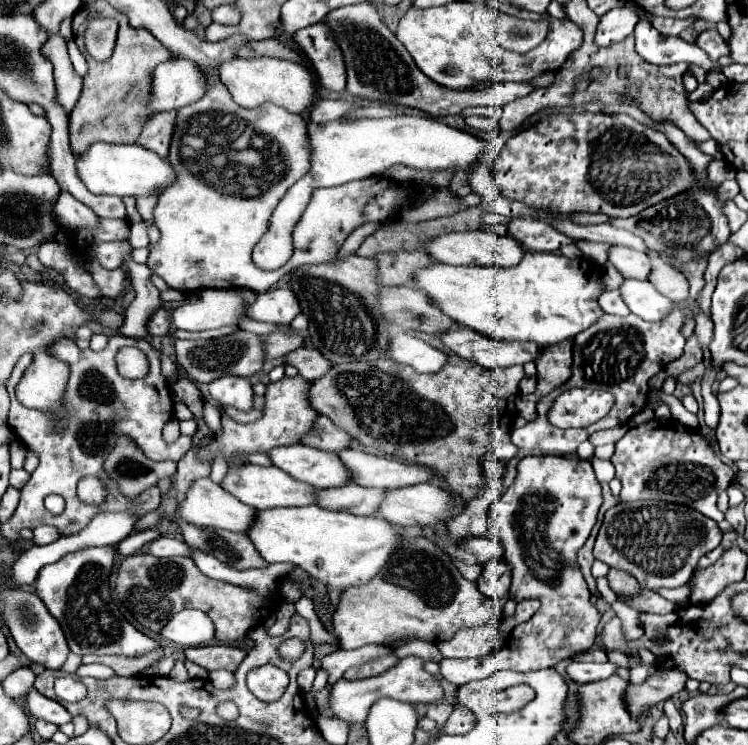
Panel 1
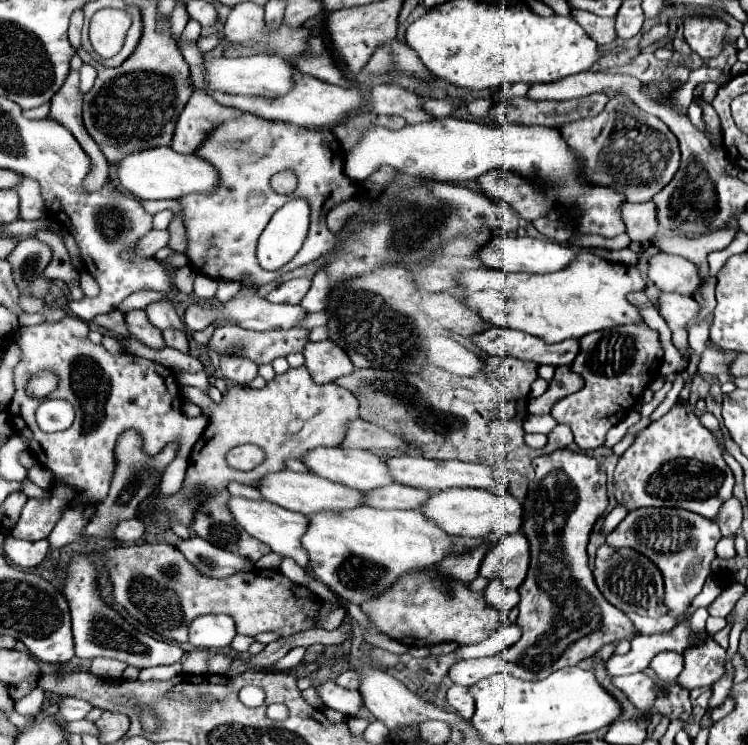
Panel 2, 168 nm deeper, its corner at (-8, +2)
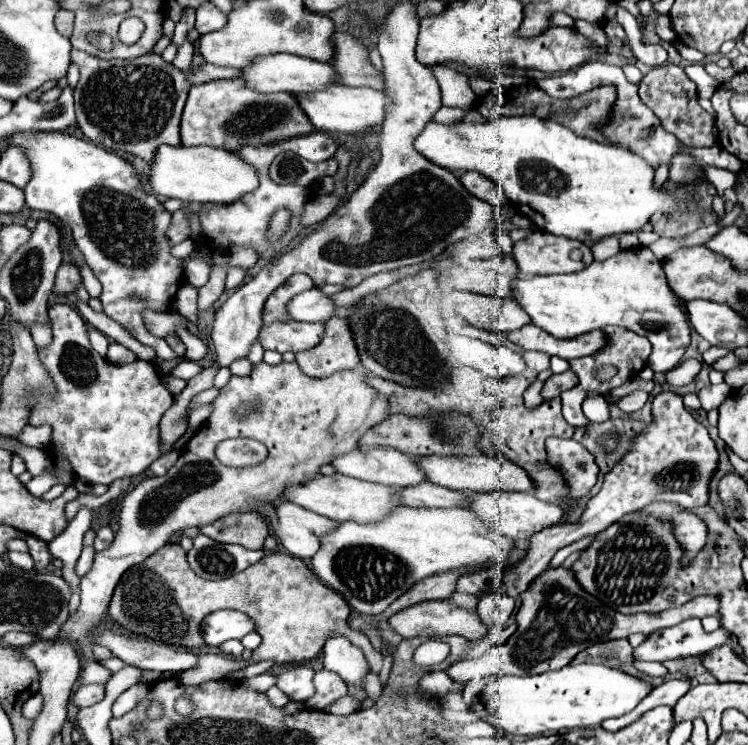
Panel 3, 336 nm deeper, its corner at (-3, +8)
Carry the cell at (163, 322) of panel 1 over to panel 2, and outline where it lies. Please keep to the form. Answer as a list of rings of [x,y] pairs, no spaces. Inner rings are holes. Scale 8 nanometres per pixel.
[[[166,329],[166,345],[168,347],[174,347],[182,353],[188,353],[188,337],[186,337],[186,331],[180,331],[180,329]]]

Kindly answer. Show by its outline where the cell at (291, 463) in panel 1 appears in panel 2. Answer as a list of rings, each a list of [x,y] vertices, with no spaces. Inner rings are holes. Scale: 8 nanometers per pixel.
[[[318,447],[302,455],[302,463],[318,477],[330,479],[334,483],[342,483],[346,487],[358,489],[358,491],[370,491],[382,485],[390,485],[392,479],[388,475],[386,463],[382,457],[374,455],[372,451],[360,451],[360,449],[344,449],[344,447]]]

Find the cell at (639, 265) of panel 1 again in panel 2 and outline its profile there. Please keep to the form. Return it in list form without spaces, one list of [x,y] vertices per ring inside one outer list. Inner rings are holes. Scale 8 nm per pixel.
[[[656,253],[648,259],[648,279],[660,291],[672,291],[672,293],[682,293],[682,295],[692,295],[692,297],[698,295],[700,277],[698,277],[696,291],[690,293],[692,287],[688,287],[688,271],[696,271],[696,275],[698,275],[696,265],[678,255]]]

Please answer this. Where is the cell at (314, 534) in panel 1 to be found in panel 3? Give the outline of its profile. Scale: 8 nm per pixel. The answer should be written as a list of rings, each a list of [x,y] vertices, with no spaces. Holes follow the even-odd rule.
[[[397,507],[389,519],[381,523],[341,523],[337,531],[325,535],[321,539],[321,549],[311,559],[313,573],[329,583],[355,611],[365,615],[383,613],[397,597],[401,597],[409,587],[423,581],[425,577],[439,575],[445,571],[473,571],[481,569],[487,563],[505,561],[515,549],[515,543],[501,535],[501,531],[487,527],[473,511],[469,509],[413,509],[413,507]]]

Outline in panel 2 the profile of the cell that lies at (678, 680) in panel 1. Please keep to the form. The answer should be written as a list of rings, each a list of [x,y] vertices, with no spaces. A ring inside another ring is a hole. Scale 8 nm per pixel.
[[[708,633],[690,645],[684,651],[684,657],[684,671],[678,677],[678,685],[684,689],[710,687],[724,675],[726,649],[722,649]]]

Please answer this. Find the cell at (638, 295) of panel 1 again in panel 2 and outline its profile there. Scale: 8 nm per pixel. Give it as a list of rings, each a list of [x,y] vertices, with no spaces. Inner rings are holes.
[[[660,293],[658,295],[658,313],[666,321],[672,331],[672,341],[678,347],[684,347],[686,341],[686,325],[696,317],[698,303],[692,297],[680,293]]]

